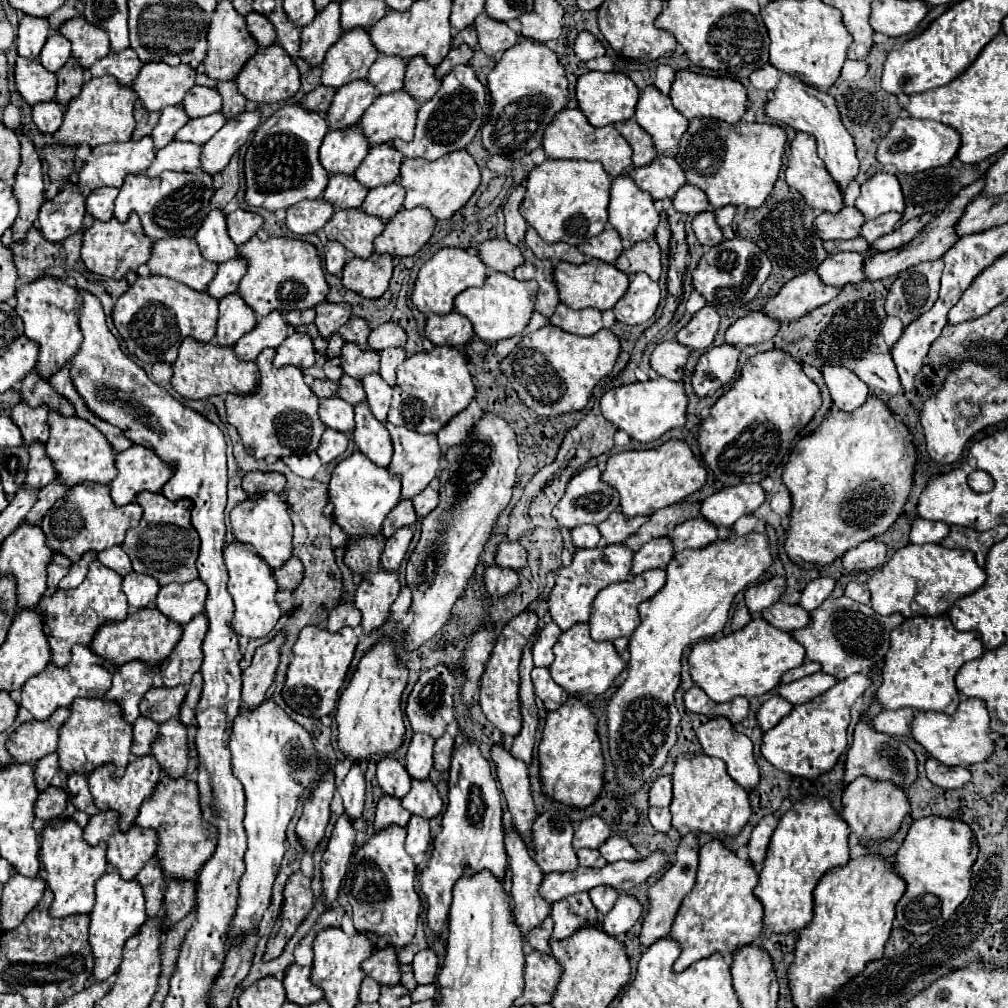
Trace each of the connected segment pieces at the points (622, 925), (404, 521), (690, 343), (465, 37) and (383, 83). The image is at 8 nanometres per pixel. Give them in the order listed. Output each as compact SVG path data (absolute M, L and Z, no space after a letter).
M620 893L616 905L608 915L604 915L602 927L612 937L622 937L640 917L642 917L642 903L634 895Z
M406 499L406 501L400 501L398 507L394 507L388 517L384 519L384 525L382 525L382 535L388 539L396 527L402 527L402 525L414 525L414 521L418 519L416 511L412 511L412 501Z
M706 305L692 317L692 321L686 327L678 331L676 339L688 349L708 349L716 337L718 325L720 325L718 313L714 311L714 307Z
M468 25L464 31L458 31L456 35L454 35L454 39L452 39L452 45L462 45L462 43L466 43L466 45L470 45L472 49L476 49L476 45L478 45L478 39L476 39L476 29L472 27L472 25Z
M380 55L370 67L368 79L376 85L378 93L392 93L402 89L402 81L406 75L406 59L390 59L390 55Z

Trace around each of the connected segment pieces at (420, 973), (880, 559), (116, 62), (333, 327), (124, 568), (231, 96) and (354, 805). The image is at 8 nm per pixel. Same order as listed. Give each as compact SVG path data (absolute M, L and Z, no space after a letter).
M424 949L424 951L416 953L412 965L414 965L414 977L420 985L434 983L436 971L438 971L438 957L432 949Z
M870 539L846 551L846 555L842 557L842 567L848 573L862 573L862 571L870 573L874 569L880 569L884 561L886 561L886 545L882 541Z
M128 47L120 53L108 53L104 59L94 63L90 67L92 77L102 77L102 75L114 75L120 85L132 85L136 75L140 73L142 63L136 57L136 53Z
M320 303L316 307L316 327L320 331L320 335L324 339L328 339L332 333L336 333L348 319L352 313L352 305L350 303Z
M116 545L116 547L110 547L108 551L100 551L98 553L98 561L110 569L114 569L118 575L126 575L132 571L132 563L126 555L126 551L122 549L122 545Z
M234 79L232 81L224 81L224 83L218 83L216 89L220 91L220 95L224 99L222 113L224 113L226 119L232 119L232 117L236 117L238 113L242 113L246 109L246 99L240 95Z
M356 761L352 765L346 779L342 781L342 785L336 791L344 799L346 813L352 819L360 819L362 809L364 809L364 799L366 799L366 777L364 777L364 769L362 769L360 761Z

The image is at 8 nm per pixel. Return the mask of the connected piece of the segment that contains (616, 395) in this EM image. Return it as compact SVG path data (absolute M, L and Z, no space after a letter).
M664 377L658 379L648 379L646 383L630 383L630 385L620 385L614 389L608 389L602 395L600 401L600 411L604 419L608 419L616 429L626 431L632 439L650 443L660 439L666 431L674 427L682 427L686 423L686 393L680 383L668 381Z

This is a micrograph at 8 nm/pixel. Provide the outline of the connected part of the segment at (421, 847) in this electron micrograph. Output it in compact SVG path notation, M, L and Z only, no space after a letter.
M412 815L408 821L408 837L406 837L406 851L416 857L420 853L424 853L430 845L430 823L428 819L420 819L418 815Z

